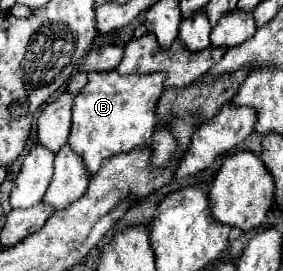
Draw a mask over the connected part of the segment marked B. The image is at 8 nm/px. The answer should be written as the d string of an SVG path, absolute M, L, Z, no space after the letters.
M116 70L90 72L88 84L74 98L72 132L68 144L78 152L90 174L96 174L102 160L130 152L136 146L146 146L152 140L156 126L156 106L164 92L166 74L128 74L120 76Z

